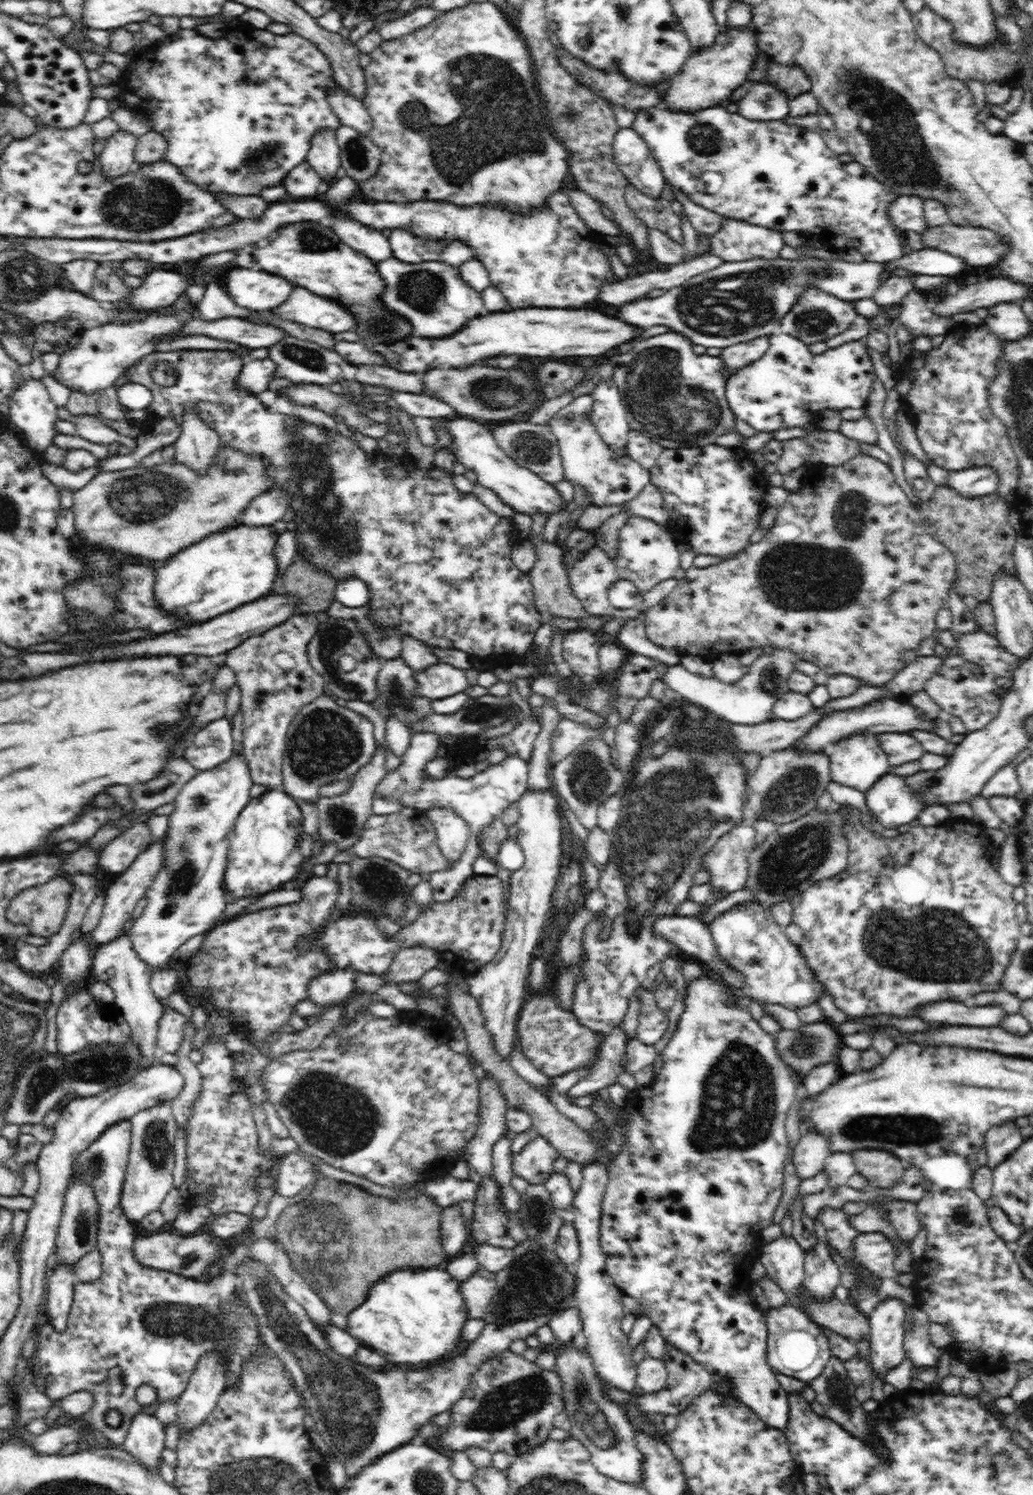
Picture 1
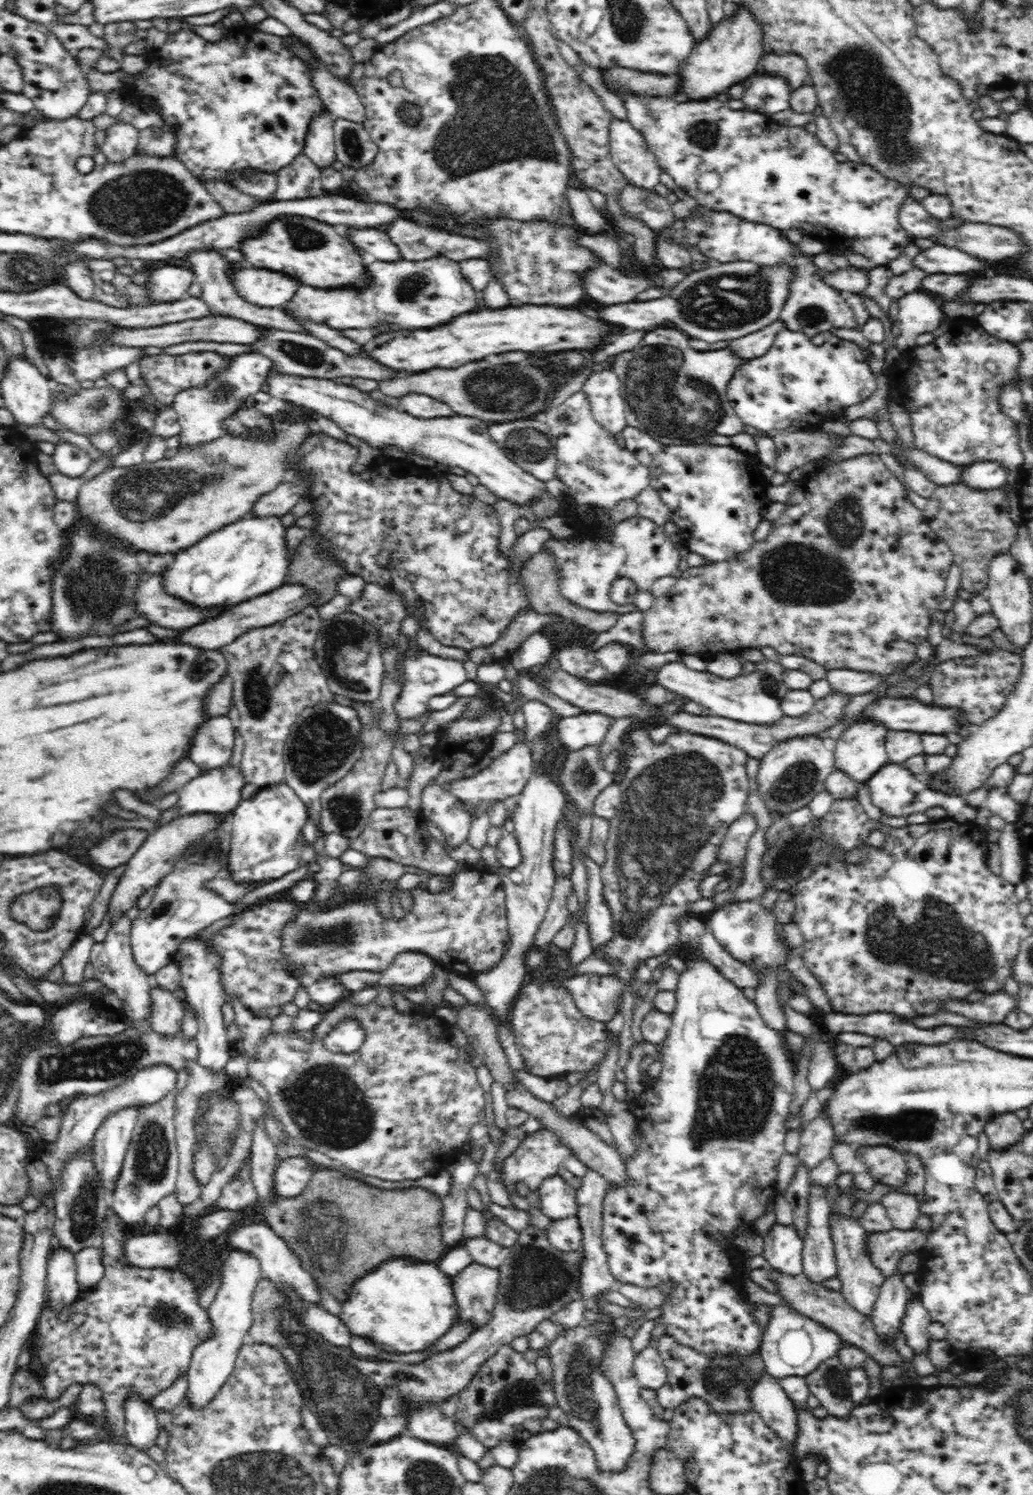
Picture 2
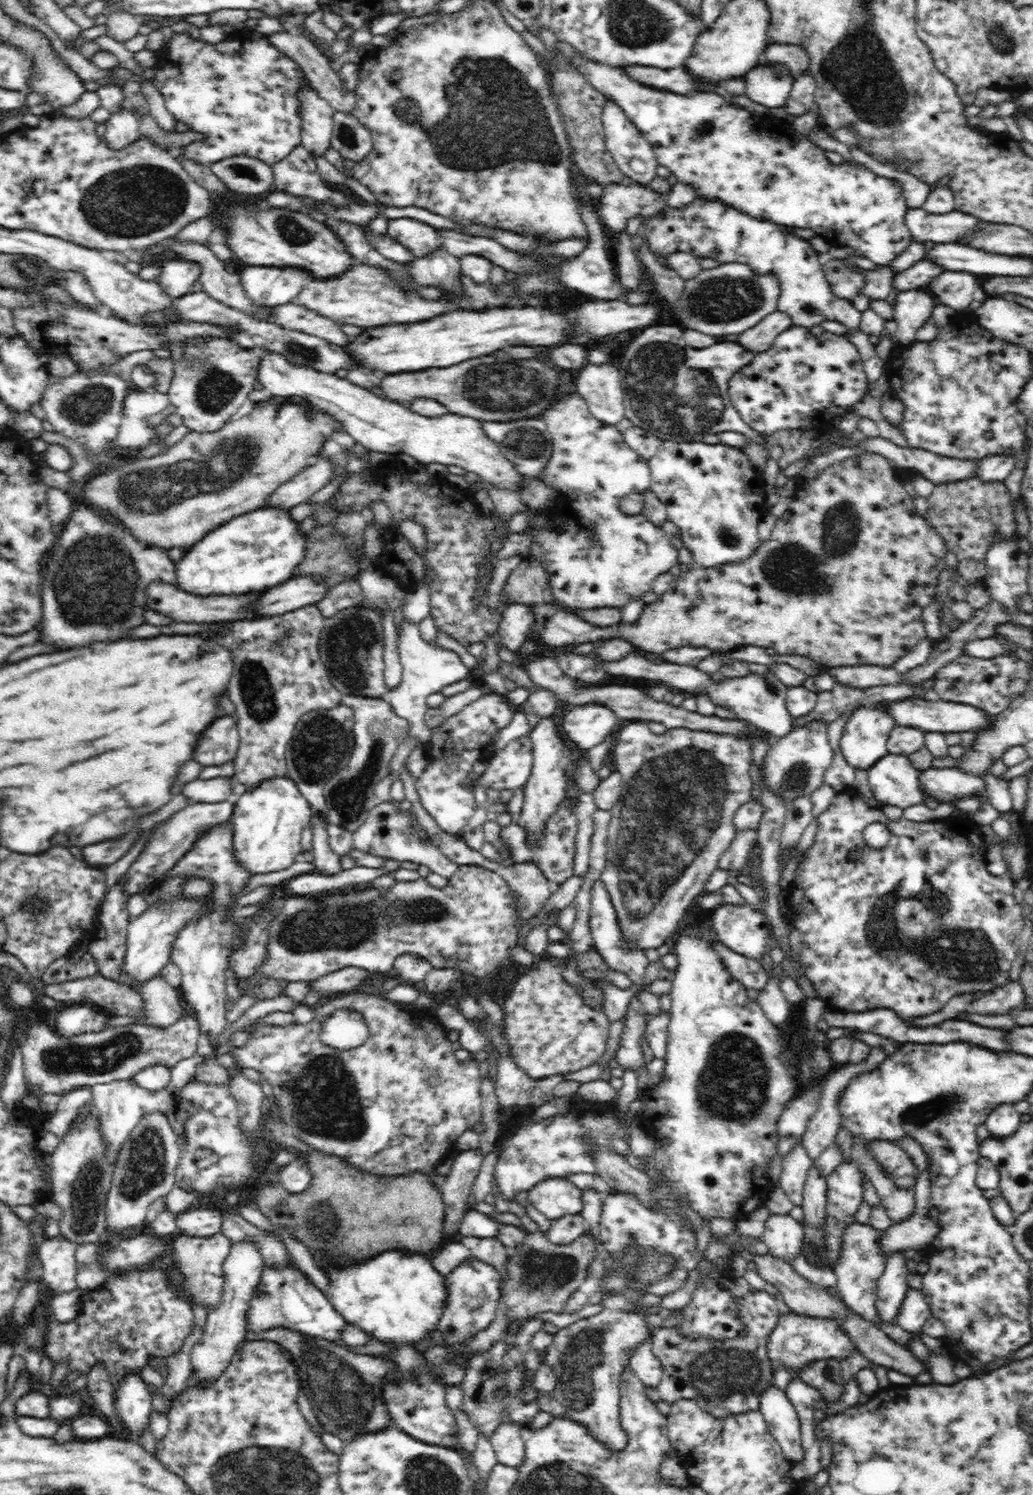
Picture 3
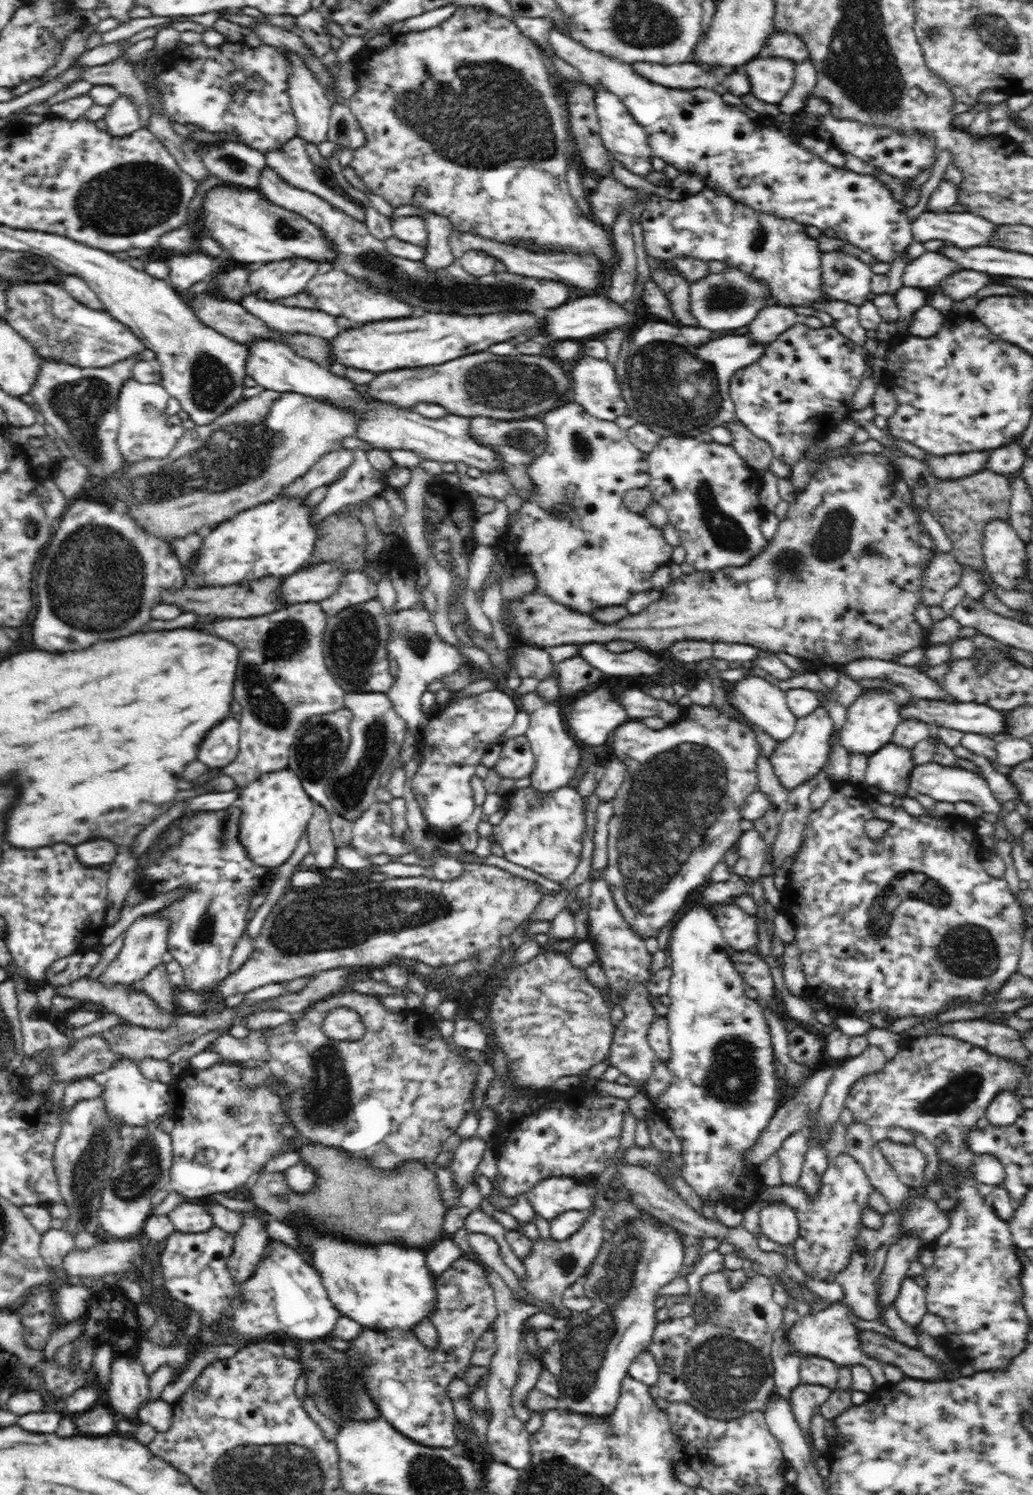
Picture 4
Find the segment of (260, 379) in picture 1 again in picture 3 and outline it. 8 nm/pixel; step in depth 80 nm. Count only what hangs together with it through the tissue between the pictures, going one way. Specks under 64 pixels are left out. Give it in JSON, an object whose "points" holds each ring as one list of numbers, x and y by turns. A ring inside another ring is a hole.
{"points":[[190,338,184,342,170,342,162,348,171,350,170,359,174,359,174,378,168,390,169,402,176,407,176,413,182,416,183,424,193,432,214,432,224,426,246,402,248,394,254,390,258,378,258,366,262,358,261,348,242,348,234,340,225,338]]}

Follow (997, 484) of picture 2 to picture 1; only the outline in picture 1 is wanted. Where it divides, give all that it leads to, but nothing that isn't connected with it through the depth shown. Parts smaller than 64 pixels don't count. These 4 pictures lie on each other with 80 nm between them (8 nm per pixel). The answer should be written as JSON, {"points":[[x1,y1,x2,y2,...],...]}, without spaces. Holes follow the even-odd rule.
{"points":[[974,466,966,470,950,471,946,485,964,498,974,498,994,493,998,479,993,468]]}

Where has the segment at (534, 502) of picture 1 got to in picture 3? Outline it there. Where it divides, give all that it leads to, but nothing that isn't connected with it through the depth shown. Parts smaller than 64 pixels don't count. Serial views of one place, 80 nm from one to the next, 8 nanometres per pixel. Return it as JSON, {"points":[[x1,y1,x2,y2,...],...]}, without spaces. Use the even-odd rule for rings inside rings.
{"points":[[262,350,257,381,277,399,298,396,317,410,325,412,343,424,343,430,371,452,384,452,392,456,403,453,424,465,432,462,446,466,454,464,474,472,498,490,520,490,524,482,524,475,516,471,498,445,482,431,481,420,450,412,437,417,420,416,404,405,382,399,346,378,290,364,281,354,271,350]]}

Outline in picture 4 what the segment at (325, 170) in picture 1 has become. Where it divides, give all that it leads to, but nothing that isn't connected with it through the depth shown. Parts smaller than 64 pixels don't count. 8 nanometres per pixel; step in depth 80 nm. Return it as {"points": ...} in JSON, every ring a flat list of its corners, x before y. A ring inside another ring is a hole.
{"points":[[291,50,282,53,290,63,290,78,286,80,286,91,290,95,290,106,294,111,294,118,297,122,297,136,305,142,318,145,320,142,327,140,331,112,330,102,326,97,325,90,315,79,311,69,305,66,305,62]]}

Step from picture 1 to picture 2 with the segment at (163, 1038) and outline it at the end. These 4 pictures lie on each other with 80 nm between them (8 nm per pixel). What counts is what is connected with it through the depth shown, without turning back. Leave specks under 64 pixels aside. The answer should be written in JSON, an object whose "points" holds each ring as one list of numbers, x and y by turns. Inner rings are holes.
{"points":[[152,984,150,988,150,1027,158,1034,172,1038,180,1032,184,1003,179,992,170,992]]}

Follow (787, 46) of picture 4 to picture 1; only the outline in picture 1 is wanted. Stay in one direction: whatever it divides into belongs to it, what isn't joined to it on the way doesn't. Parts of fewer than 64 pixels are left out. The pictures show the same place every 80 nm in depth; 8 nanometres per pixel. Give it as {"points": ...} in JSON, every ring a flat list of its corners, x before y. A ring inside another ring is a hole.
{"points":[[768,58,768,71,766,73,766,80,775,84,778,90,785,92,789,99,796,98,796,96,811,90,810,79,799,66,780,64]]}

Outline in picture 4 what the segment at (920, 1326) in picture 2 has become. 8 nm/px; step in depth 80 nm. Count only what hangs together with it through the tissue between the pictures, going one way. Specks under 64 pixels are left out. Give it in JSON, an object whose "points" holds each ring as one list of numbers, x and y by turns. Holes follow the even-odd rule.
{"points":[[912,1276,903,1281,900,1294,894,1303,900,1318,911,1327,921,1324,922,1316,928,1313,925,1289,920,1287]]}

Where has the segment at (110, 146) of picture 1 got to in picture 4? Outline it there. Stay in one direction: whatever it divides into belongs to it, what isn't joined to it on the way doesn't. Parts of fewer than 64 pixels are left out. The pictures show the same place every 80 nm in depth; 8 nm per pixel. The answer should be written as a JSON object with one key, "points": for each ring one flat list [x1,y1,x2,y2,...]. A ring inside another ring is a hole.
{"points":[[119,94,116,102,107,107,104,120,112,136,128,136,141,128,137,106,123,94]]}

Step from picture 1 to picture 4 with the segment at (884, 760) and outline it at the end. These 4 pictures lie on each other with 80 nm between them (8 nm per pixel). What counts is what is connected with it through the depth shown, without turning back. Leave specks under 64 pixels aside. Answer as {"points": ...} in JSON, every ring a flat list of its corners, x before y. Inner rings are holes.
{"points":[[879,685,878,690,865,690,862,697,847,708,847,720,840,730,839,743,848,754,859,752,864,756,872,756,875,751,884,748,891,742,892,736,902,722,901,709,892,700,895,696,888,692,885,685]]}

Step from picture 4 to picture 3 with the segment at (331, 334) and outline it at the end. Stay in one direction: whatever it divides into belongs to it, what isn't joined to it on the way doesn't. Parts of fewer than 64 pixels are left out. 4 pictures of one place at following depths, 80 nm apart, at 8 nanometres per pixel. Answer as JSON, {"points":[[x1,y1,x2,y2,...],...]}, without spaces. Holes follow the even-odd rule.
{"points":[[294,302,270,308,273,310,272,324,323,338,326,342,340,347,346,346,350,340,350,337,330,318,297,306]]}

